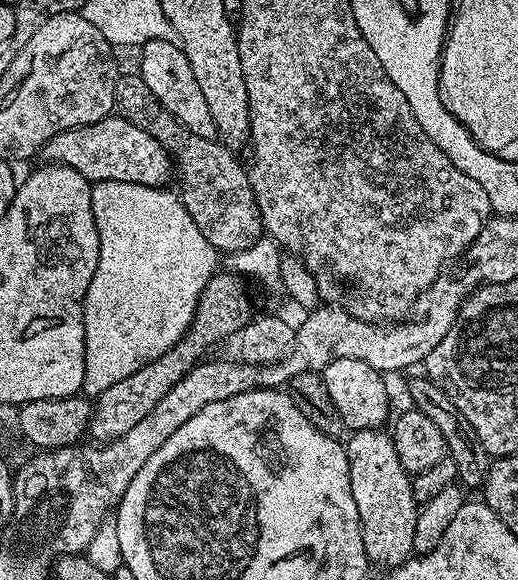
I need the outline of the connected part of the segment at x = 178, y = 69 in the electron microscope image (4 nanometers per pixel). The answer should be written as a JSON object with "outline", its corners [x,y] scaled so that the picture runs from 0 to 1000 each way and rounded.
{"outline":[[[340,69],[288,71],[270,79],[268,91],[272,91],[268,129],[276,143],[292,150],[292,164],[299,164],[299,171],[307,171],[317,188],[330,191],[330,198],[338,198],[338,205],[346,205],[346,212],[353,212],[353,219],[369,226],[369,233],[392,233],[392,240],[421,241],[415,205],[407,205],[400,171],[384,150],[384,141],[376,138],[376,128],[369,124],[369,109],[361,109],[347,76]]]}

